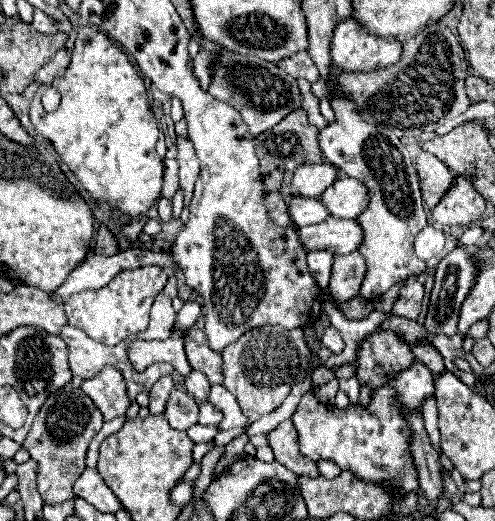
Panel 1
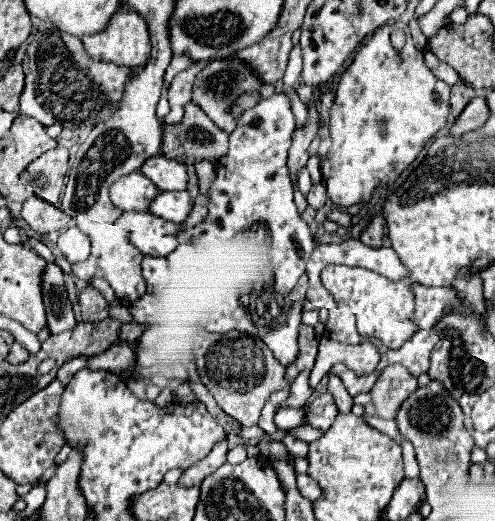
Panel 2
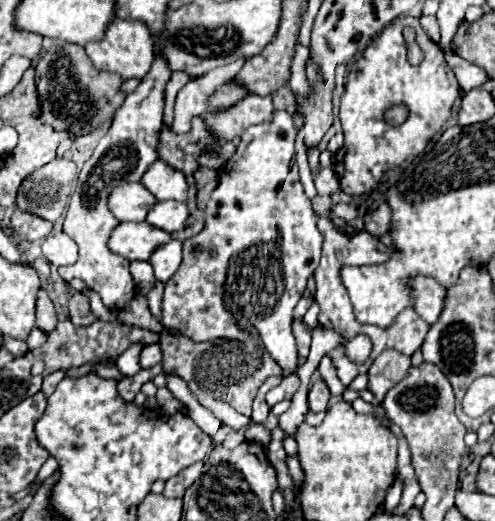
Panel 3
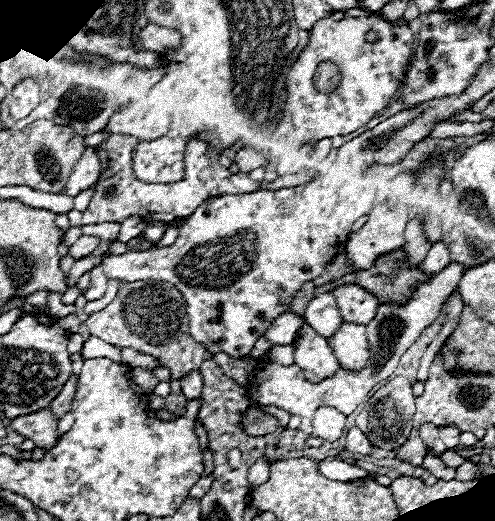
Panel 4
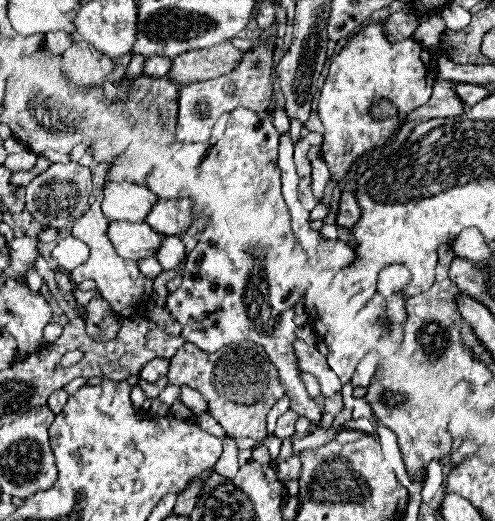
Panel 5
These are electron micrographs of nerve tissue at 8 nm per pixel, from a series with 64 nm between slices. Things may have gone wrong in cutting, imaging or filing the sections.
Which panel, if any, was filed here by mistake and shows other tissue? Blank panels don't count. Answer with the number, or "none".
none

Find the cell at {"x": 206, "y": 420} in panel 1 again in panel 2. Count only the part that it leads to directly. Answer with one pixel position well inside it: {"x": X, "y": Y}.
{"x": 291, "y": 418}

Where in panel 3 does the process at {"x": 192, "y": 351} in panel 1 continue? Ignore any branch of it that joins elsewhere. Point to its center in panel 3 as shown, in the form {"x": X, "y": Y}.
{"x": 302, "y": 334}

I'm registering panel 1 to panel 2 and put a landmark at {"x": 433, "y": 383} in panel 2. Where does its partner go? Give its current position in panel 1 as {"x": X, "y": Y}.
{"x": 70, "y": 380}

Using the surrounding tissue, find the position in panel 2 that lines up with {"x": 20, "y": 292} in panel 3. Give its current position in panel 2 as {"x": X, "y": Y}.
{"x": 32, "y": 286}

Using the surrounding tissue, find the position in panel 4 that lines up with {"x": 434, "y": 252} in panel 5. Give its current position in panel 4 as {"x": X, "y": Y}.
{"x": 174, "y": 81}

